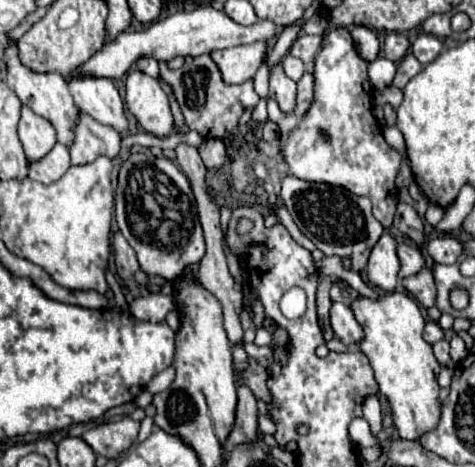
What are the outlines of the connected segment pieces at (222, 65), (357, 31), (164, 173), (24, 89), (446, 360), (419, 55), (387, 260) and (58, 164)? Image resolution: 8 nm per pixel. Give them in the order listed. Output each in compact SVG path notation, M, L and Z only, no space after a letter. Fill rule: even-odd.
M251 42L227 50L213 50L211 58L219 66L223 80L227 84L243 84L245 80L255 76L257 68L263 62L265 52L267 52L265 42Z
M353 26L349 32L353 36L355 48L361 54L361 58L365 58L367 62L371 62L373 58L379 56L379 38L369 28L365 28L365 26Z
M143 150L131 154L121 164L115 212L119 230L133 246L141 270L149 276L157 274L173 280L183 274L187 264L199 264L205 256L205 238L189 178L165 156L153 156Z
M9 42L3 46L3 56L5 56L5 64L7 64L7 84L11 86L11 90L19 96L19 100L27 106L33 106L33 110L37 110L37 114L41 114L43 118L49 118L49 122L53 122L55 130L57 130L57 140L65 142L69 146L69 138L73 138L73 130L69 130L69 126L73 126L73 122L77 122L77 106L73 106L73 98L69 98L69 88L65 86L65 78L57 72L47 72L47 74L39 74L33 72L31 68L23 66L19 60L19 50L17 50L17 42Z
M447 340L435 342L435 344L433 344L433 352L435 352L435 358L439 360L439 364L443 364L443 366L447 366L447 368L453 368L453 366L455 366L455 362L453 362L451 356L449 356L449 342L447 342Z
M419 34L417 40L411 44L413 56L423 66L427 66L429 62L433 62L433 58L437 58L437 54L441 52L441 48L443 48L443 42L437 36L431 36L431 34Z
M383 234L377 246L371 250L367 262L367 280L373 286L379 286L385 292L393 292L397 286L399 258L397 258L397 242L389 234Z
M55 144L41 160L35 162L27 162L29 168L29 178L49 184L55 182L57 178L61 178L61 174L65 174L65 170L71 166L71 158L69 158L69 150L65 144Z

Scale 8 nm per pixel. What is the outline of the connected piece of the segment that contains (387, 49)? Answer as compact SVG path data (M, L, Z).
M391 32L391 34L385 36L383 54L385 54L389 60L399 62L407 52L409 52L409 40L407 40L407 36L397 34L397 32Z

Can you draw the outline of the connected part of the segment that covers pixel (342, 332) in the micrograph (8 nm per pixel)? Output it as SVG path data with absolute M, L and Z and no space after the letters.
M333 302L331 304L331 326L339 340L347 346L357 344L363 338L363 328L355 320L355 314L349 304L345 302Z

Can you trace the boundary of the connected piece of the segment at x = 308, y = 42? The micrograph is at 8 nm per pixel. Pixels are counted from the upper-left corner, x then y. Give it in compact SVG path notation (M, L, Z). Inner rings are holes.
M299 34L297 36L297 40L293 42L293 46L291 46L291 54L293 56L297 56L297 58L301 58L303 62L311 62L313 58L315 58L315 54L317 54L317 50L319 50L319 46L321 46L321 36L309 36L309 34Z

